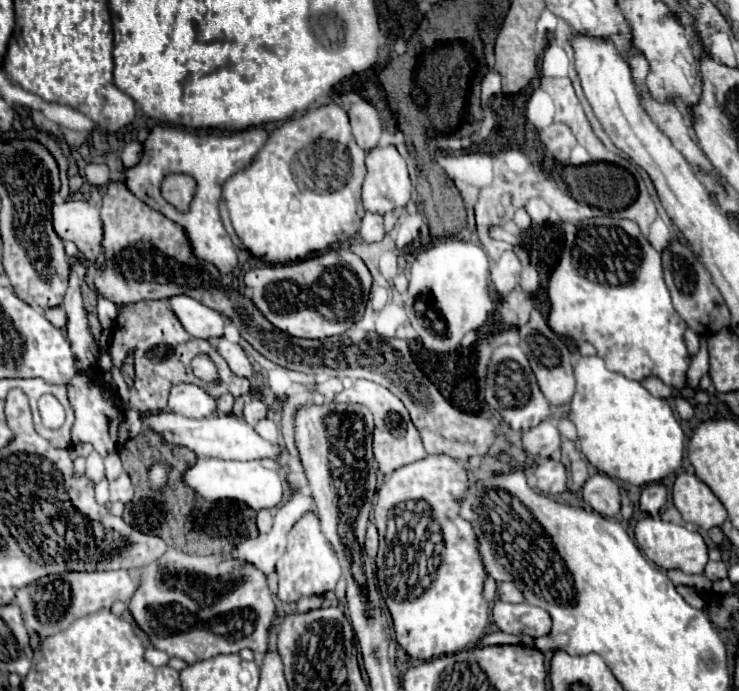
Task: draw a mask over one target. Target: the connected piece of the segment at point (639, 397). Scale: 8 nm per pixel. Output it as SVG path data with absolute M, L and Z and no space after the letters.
M580 356L574 366L576 394L568 418L578 428L580 450L600 472L626 484L658 482L682 464L684 432L664 398L654 398L640 382L606 368L598 356Z

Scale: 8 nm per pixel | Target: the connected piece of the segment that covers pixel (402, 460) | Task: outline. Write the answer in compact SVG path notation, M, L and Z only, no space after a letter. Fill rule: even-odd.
M356 380L352 384L352 388L344 390L342 394L338 394L334 398L334 402L358 402L358 404L366 406L374 414L374 422L376 422L376 430L374 430L374 458L376 458L376 462L378 462L378 466L380 466L380 470L384 474L390 474L396 468L402 468L406 464L412 464L412 462L422 460L424 456L428 456L428 452L422 446L420 434L418 434L416 426L412 424L412 420L408 416L408 410L400 402L400 398L396 398L384 386L374 384L370 380Z

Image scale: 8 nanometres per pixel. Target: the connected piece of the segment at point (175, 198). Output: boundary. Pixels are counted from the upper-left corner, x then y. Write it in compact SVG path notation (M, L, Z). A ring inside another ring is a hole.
M168 174L162 180L162 196L172 204L178 212L188 212L188 204L192 202L192 196L196 194L196 180L188 174Z

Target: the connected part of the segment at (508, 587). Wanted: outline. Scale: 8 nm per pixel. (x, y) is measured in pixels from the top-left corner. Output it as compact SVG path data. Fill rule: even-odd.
M502 582L498 586L498 598L502 602L524 602L524 594L512 582Z

